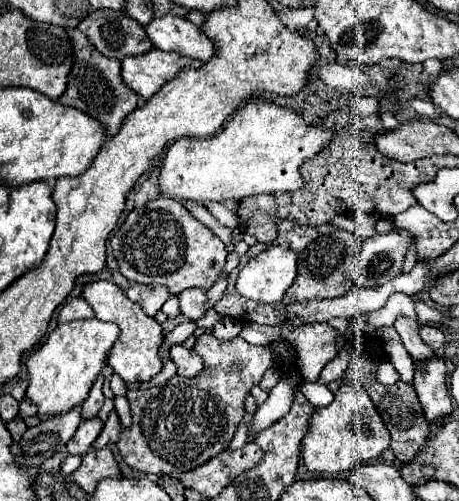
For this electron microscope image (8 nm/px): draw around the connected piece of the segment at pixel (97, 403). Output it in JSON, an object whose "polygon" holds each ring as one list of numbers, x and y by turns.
{"polygon":[[99,375,97,379,95,379,95,383,93,383,93,387,91,387,91,391,89,391,89,397,83,401,83,405,81,405,81,417,83,419,93,419,93,417,97,417,97,413,99,413,99,409,101,409,101,405,103,405,103,401,105,401,105,397,103,397,103,393,101,393,101,385,103,385,103,375]]}

